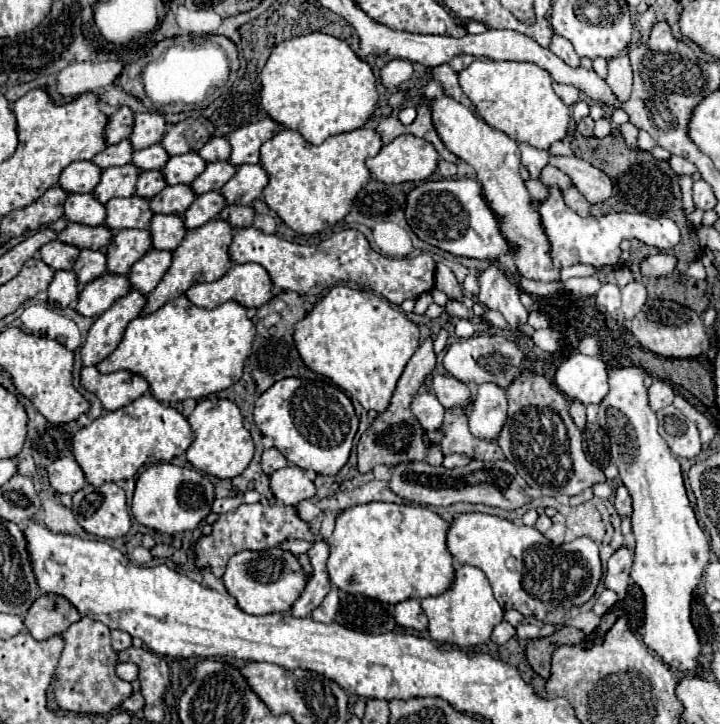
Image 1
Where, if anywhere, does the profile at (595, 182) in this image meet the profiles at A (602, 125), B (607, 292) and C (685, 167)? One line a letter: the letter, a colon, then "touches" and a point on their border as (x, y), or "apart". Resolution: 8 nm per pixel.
A: apart
B: apart
C: apart

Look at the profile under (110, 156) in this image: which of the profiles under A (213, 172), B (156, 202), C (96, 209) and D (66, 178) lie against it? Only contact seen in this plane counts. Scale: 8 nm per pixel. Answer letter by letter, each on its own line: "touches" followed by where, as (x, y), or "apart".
A: apart
B: apart
C: apart
D: touches (95, 164)

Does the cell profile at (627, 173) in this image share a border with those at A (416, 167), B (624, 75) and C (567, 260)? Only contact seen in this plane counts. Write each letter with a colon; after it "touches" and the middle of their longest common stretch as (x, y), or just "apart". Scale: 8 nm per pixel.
A: apart
B: apart
C: touches (656, 215)

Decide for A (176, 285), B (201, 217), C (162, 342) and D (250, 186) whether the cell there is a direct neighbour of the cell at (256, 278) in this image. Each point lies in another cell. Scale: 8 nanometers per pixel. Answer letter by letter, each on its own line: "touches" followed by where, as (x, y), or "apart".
A: touches (209, 281)
B: apart
C: touches (215, 306)
D: apart

